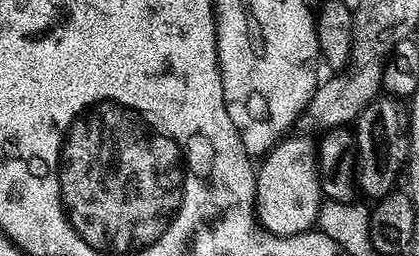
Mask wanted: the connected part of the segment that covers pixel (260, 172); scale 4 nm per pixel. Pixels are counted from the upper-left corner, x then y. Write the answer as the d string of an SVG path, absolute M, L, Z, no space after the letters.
M287 135L278 141L275 148L261 157L256 168L256 194L254 206L258 214L258 223L277 236L295 236L301 232L311 231L318 223L318 214L323 206L322 183L318 177L318 149L315 141L309 140L309 135Z

